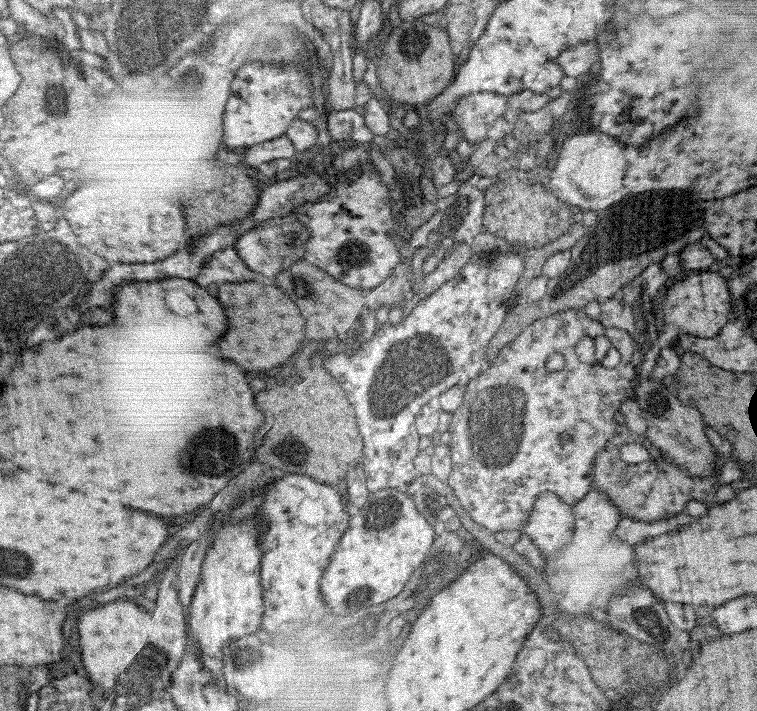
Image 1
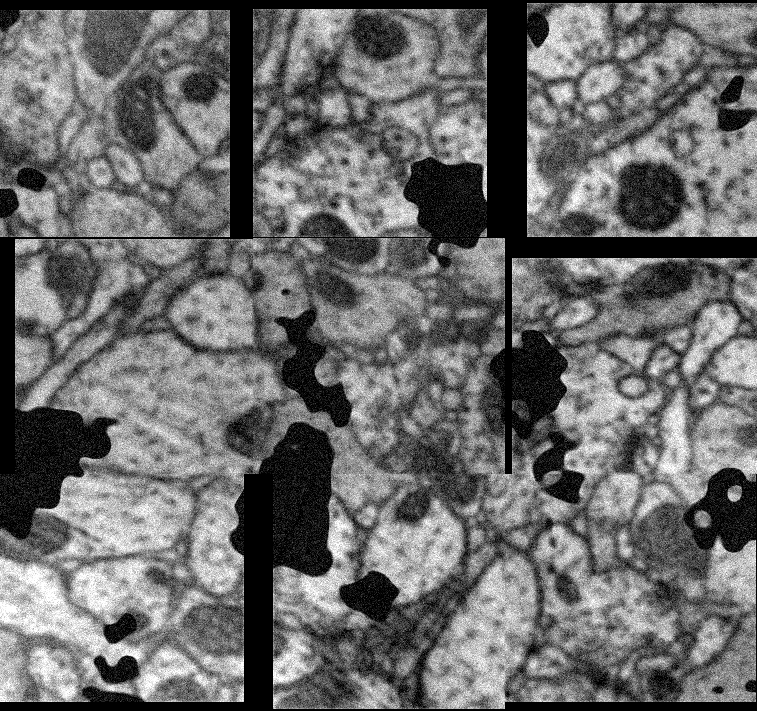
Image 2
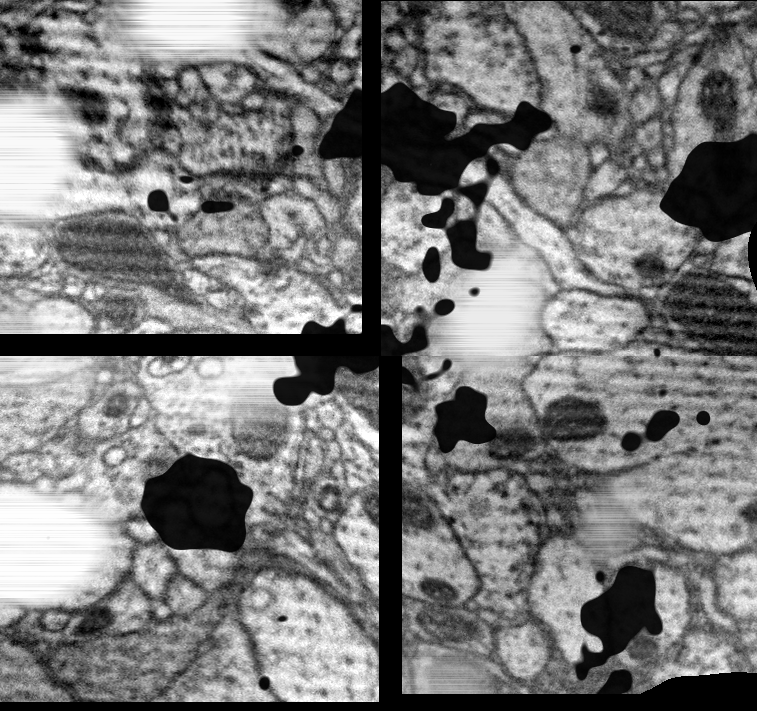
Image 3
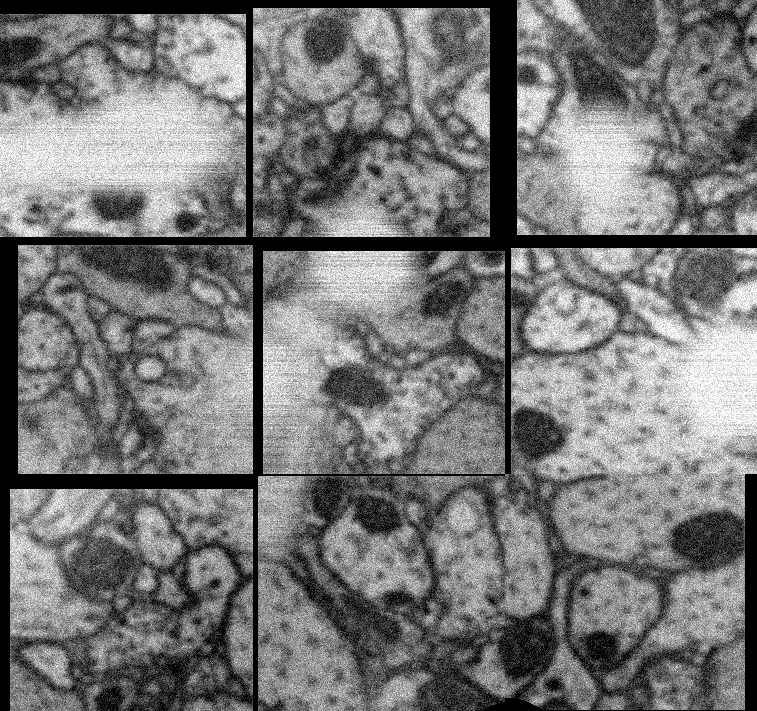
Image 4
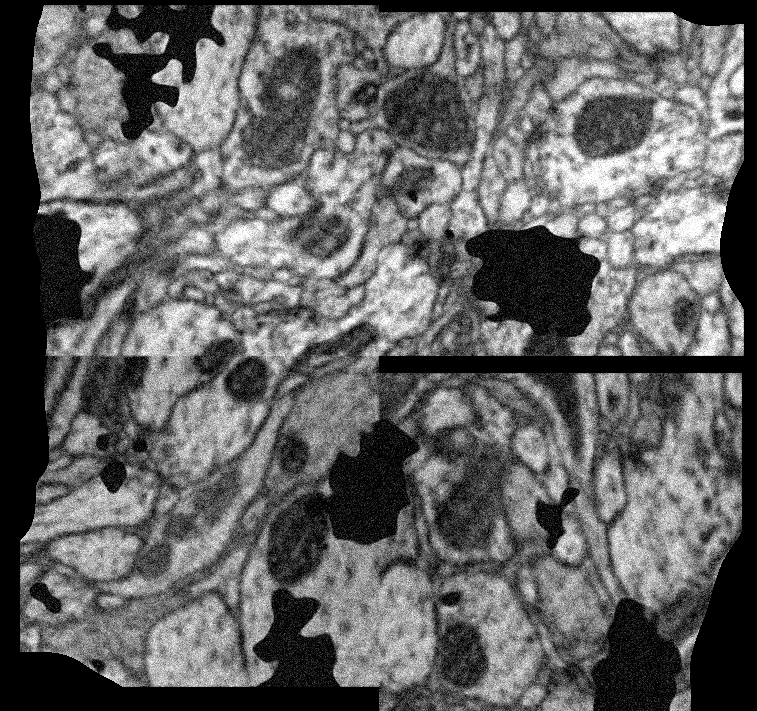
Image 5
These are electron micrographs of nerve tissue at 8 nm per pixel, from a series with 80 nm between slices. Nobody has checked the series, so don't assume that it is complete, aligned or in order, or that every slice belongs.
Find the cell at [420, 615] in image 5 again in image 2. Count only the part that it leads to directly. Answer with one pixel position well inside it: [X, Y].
[217, 311]

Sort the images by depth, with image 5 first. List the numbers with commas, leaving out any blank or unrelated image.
5, 3, 1, 4, 2

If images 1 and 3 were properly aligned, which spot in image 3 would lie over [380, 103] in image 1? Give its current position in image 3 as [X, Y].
[334, 60]

